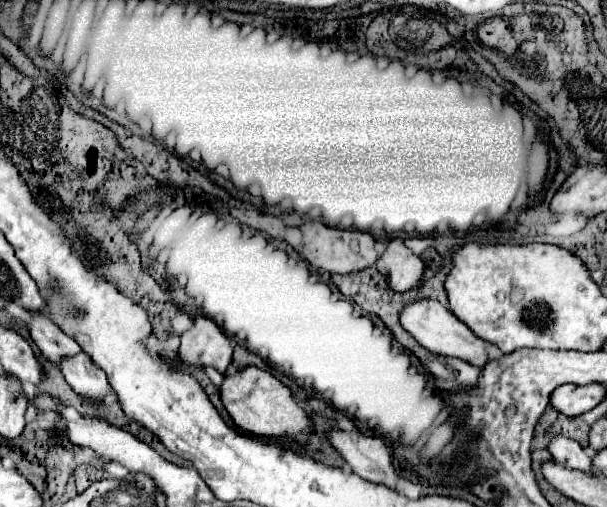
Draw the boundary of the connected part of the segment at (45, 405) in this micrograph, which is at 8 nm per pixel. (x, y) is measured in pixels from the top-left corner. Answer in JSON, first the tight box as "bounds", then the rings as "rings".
{"bounds":[31,395,61,413],"rings":[[[39,395],[39,397],[31,399],[31,403],[37,405],[39,411],[55,411],[55,413],[61,413],[59,403],[53,397],[49,397],[49,395]]]}

